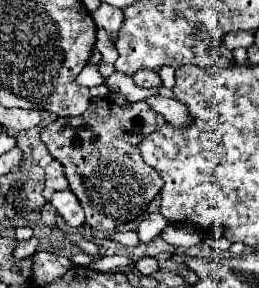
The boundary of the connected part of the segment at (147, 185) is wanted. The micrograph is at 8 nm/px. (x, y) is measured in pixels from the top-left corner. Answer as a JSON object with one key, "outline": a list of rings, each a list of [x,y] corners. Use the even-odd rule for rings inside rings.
{"outline":[[[101,100],[101,102],[91,102],[91,106],[81,114],[73,118],[57,118],[49,126],[41,130],[41,140],[49,148],[51,156],[57,158],[63,168],[65,176],[69,180],[71,192],[79,198],[87,224],[95,230],[113,230],[119,224],[125,224],[129,220],[141,216],[149,202],[159,194],[163,188],[163,178],[153,170],[153,166],[147,166],[139,154],[139,142],[149,136],[151,132],[159,130],[163,126],[163,116],[151,110],[147,102],[135,102],[129,108],[121,108],[113,104],[111,100]]]}

